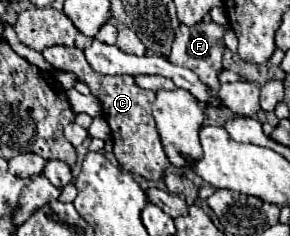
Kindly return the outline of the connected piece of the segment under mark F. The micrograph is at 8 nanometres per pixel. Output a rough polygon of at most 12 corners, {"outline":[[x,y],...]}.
{"outline":[[210,18],[180,26],[170,62],[218,94],[222,36]]}

